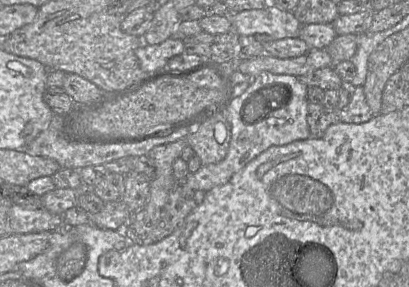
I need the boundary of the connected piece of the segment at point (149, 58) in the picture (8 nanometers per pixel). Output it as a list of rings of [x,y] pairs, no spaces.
[[[169,38],[158,45],[142,44],[136,50],[140,67],[147,75],[166,70],[168,61],[182,53],[184,41],[177,38]]]

